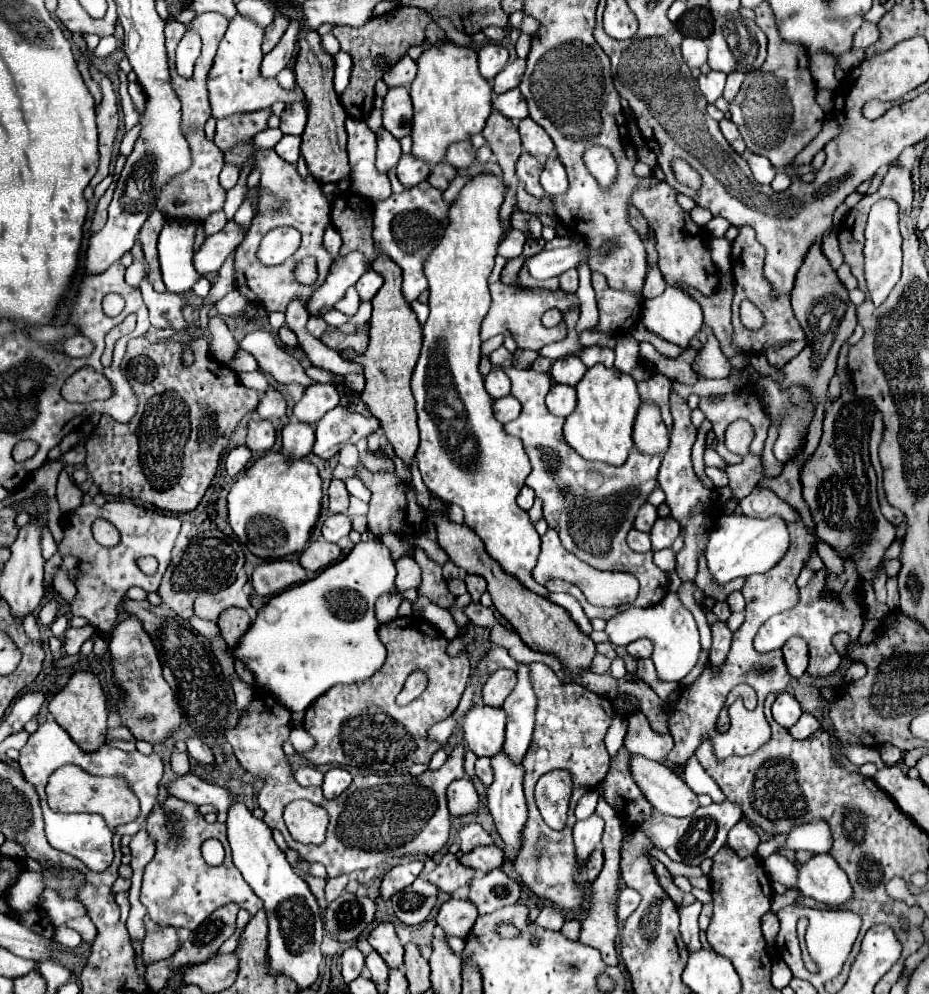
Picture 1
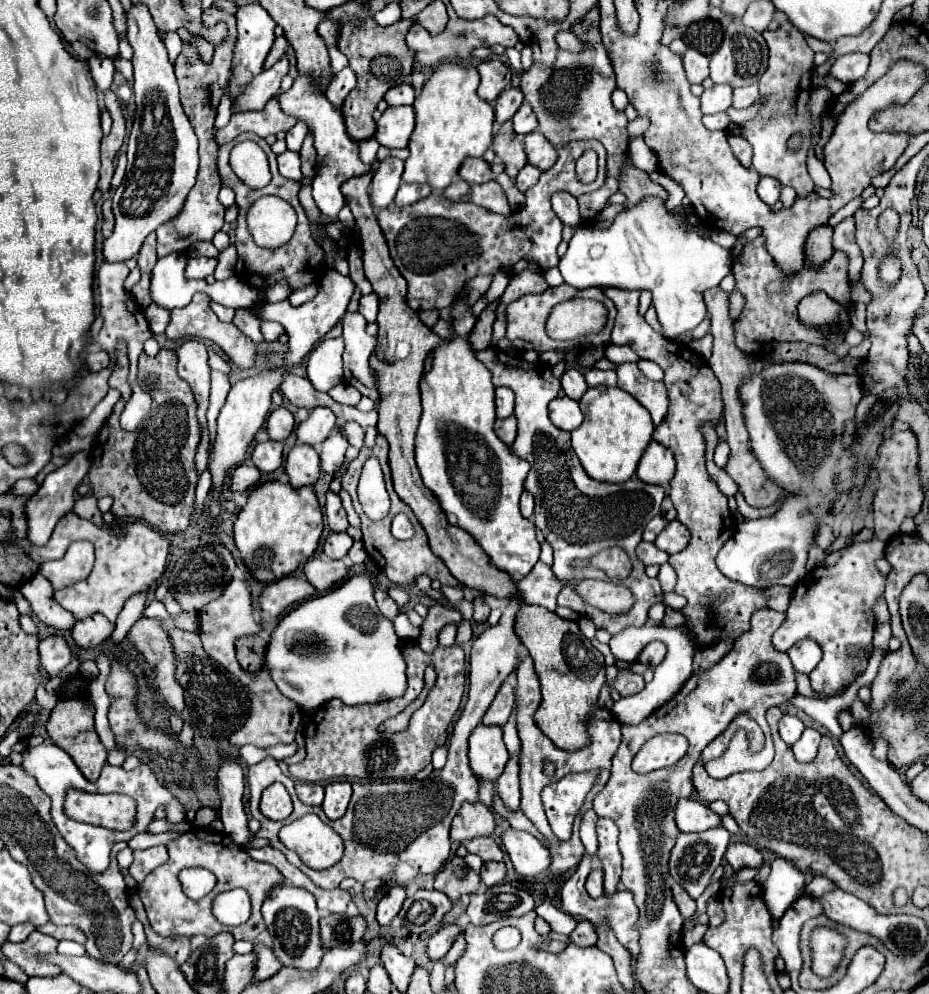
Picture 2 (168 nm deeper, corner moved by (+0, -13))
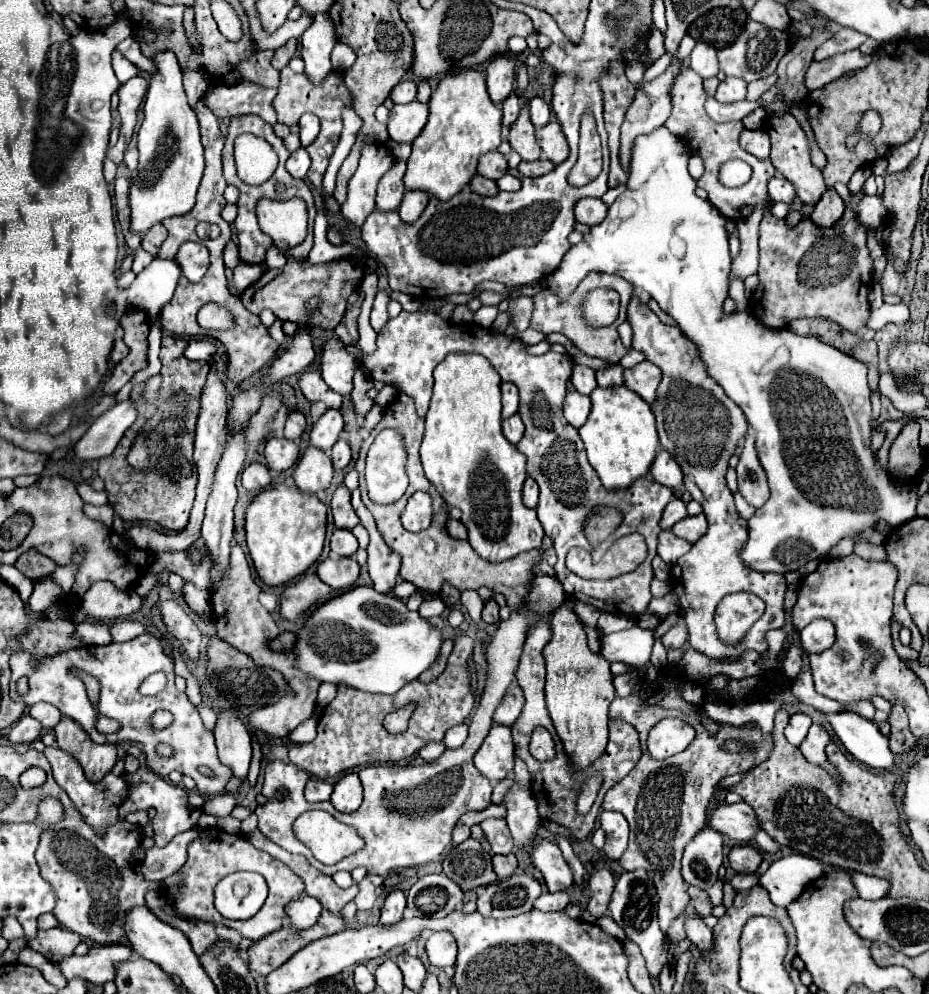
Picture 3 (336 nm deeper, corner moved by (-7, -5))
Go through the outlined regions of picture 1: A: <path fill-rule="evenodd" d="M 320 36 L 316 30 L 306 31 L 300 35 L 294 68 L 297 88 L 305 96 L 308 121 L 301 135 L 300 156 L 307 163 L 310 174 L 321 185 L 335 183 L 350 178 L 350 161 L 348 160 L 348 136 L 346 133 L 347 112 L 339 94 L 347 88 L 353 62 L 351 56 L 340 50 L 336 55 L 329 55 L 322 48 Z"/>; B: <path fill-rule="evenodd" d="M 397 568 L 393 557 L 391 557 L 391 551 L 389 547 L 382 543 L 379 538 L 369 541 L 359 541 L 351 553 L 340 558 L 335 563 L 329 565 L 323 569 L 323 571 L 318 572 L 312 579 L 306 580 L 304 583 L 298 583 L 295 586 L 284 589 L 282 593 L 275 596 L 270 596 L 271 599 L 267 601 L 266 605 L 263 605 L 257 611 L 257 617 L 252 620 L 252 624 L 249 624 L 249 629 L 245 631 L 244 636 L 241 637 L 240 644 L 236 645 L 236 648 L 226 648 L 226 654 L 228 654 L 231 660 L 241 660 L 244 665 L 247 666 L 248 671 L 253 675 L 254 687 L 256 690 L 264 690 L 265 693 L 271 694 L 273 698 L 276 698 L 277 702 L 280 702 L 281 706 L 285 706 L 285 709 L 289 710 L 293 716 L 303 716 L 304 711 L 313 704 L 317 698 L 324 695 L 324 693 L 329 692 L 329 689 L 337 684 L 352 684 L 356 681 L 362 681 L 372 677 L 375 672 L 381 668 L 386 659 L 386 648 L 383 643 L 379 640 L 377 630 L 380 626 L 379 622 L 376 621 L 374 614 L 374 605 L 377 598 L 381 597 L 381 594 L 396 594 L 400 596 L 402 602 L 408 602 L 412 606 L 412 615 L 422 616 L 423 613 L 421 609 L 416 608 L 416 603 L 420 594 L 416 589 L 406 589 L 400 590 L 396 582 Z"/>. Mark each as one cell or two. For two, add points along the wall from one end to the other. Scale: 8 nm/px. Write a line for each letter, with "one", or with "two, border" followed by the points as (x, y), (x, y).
A: two, border (332, 55), (332, 83), (334, 90), (338, 94)
B: one

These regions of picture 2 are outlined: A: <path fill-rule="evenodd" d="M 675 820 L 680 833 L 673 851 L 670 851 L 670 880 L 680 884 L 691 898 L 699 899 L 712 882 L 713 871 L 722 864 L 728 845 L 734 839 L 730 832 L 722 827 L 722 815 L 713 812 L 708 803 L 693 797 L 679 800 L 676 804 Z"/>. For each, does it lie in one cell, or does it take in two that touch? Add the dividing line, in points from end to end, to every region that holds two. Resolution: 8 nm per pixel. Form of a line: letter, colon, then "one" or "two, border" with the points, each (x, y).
A: two, border (721, 827), (714, 826), (700, 832), (680, 833)

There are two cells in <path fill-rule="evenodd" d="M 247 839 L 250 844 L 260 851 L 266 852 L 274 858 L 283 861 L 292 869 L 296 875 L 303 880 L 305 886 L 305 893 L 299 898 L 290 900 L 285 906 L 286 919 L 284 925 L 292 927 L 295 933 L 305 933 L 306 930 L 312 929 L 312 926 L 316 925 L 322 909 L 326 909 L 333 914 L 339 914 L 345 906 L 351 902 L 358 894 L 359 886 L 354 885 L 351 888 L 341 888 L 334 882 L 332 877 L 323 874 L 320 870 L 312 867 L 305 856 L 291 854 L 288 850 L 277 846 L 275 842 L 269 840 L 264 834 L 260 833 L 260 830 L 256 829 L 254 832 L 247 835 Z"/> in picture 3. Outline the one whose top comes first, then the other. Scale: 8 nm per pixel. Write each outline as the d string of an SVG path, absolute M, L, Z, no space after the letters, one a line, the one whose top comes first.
M258 829L248 834L247 839L254 848L286 863L303 880L305 894L317 898L323 909L333 912L333 914L339 914L358 894L359 886L357 884L351 888L341 888L332 877L312 867L305 856L291 854L288 850L277 846Z
M303 893L303 896L290 900L286 904L284 925L292 927L295 933L305 933L306 930L316 925L322 909L323 906L317 898Z

